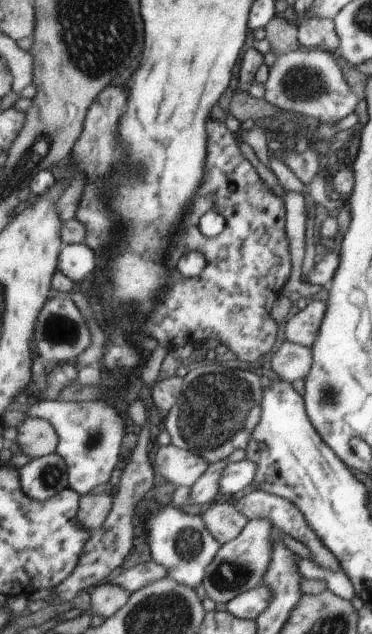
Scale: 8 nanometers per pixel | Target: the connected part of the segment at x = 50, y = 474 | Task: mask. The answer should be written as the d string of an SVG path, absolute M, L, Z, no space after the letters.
M58 453L34 458L20 471L24 491L40 501L52 499L71 487L69 465Z

